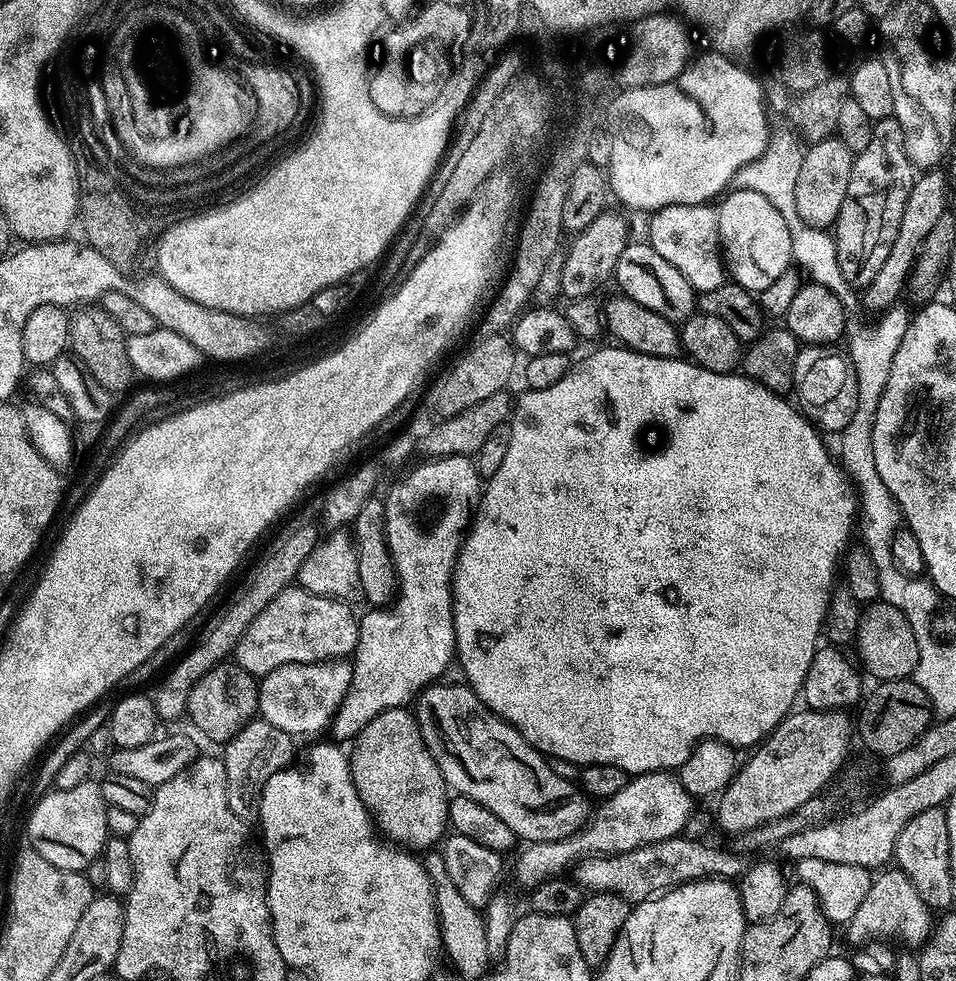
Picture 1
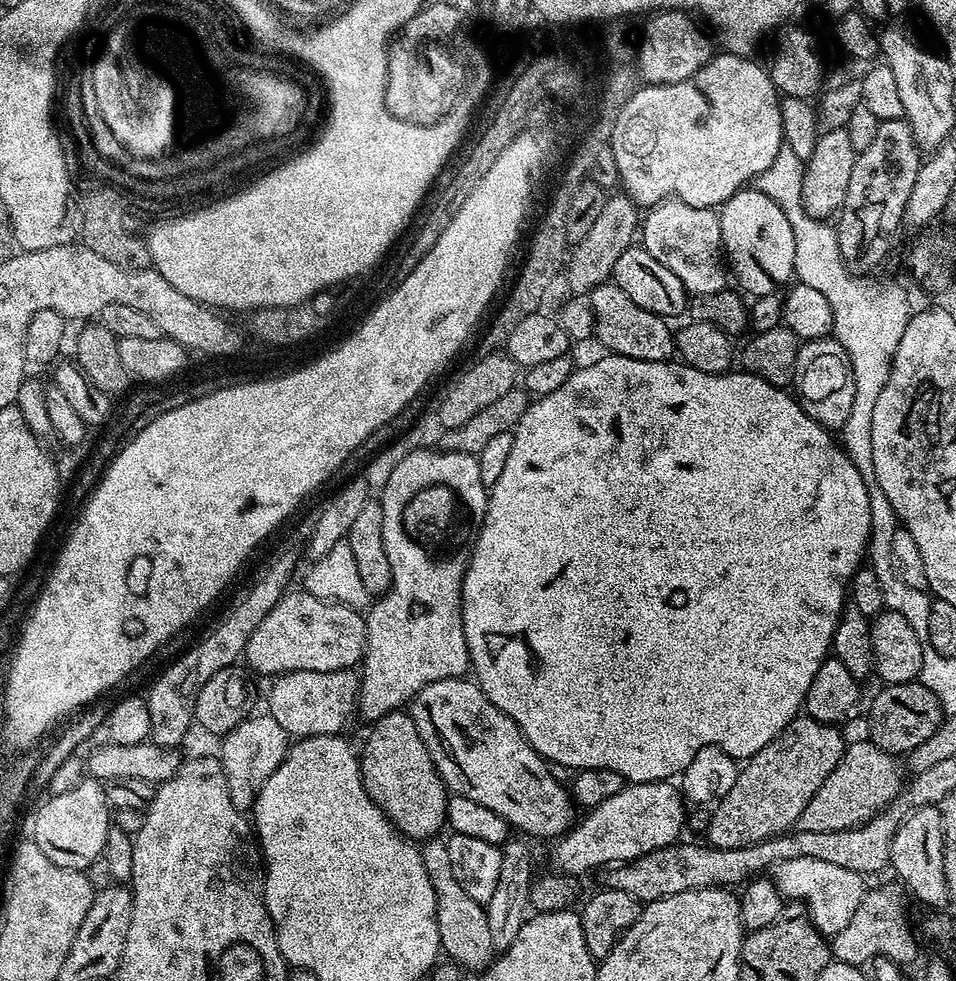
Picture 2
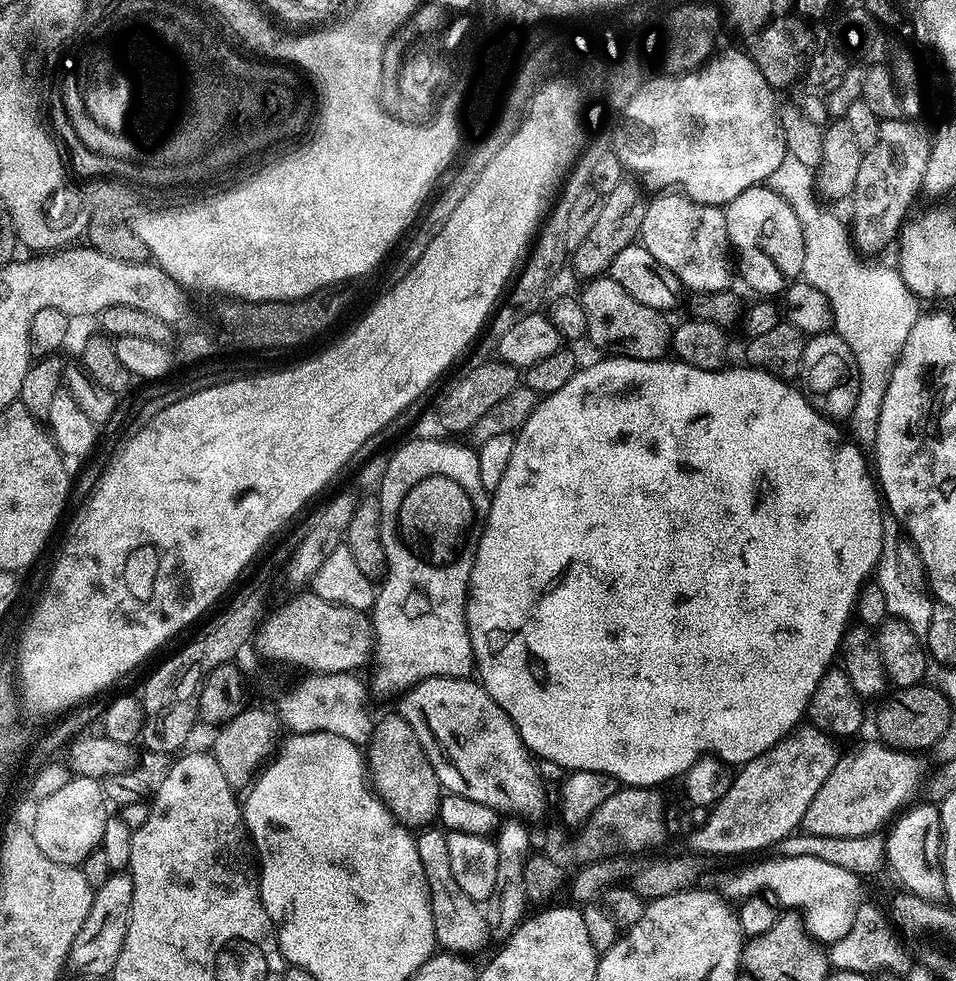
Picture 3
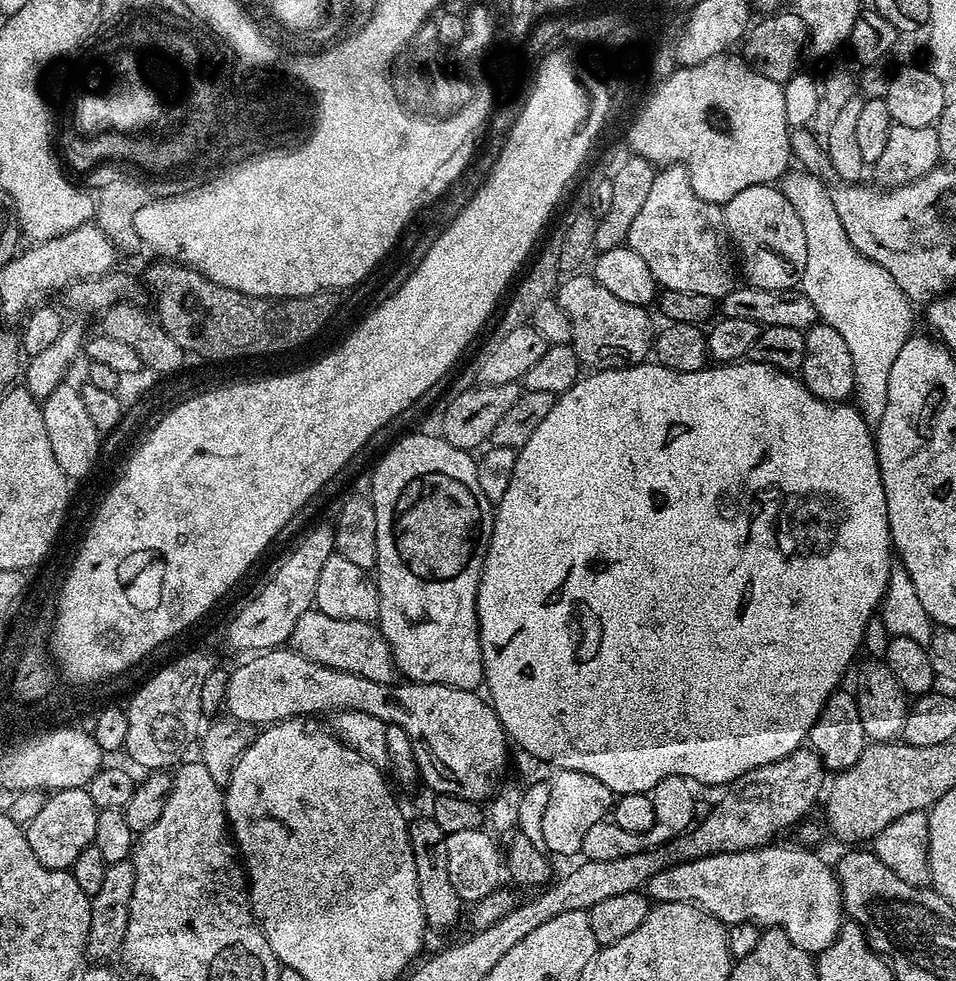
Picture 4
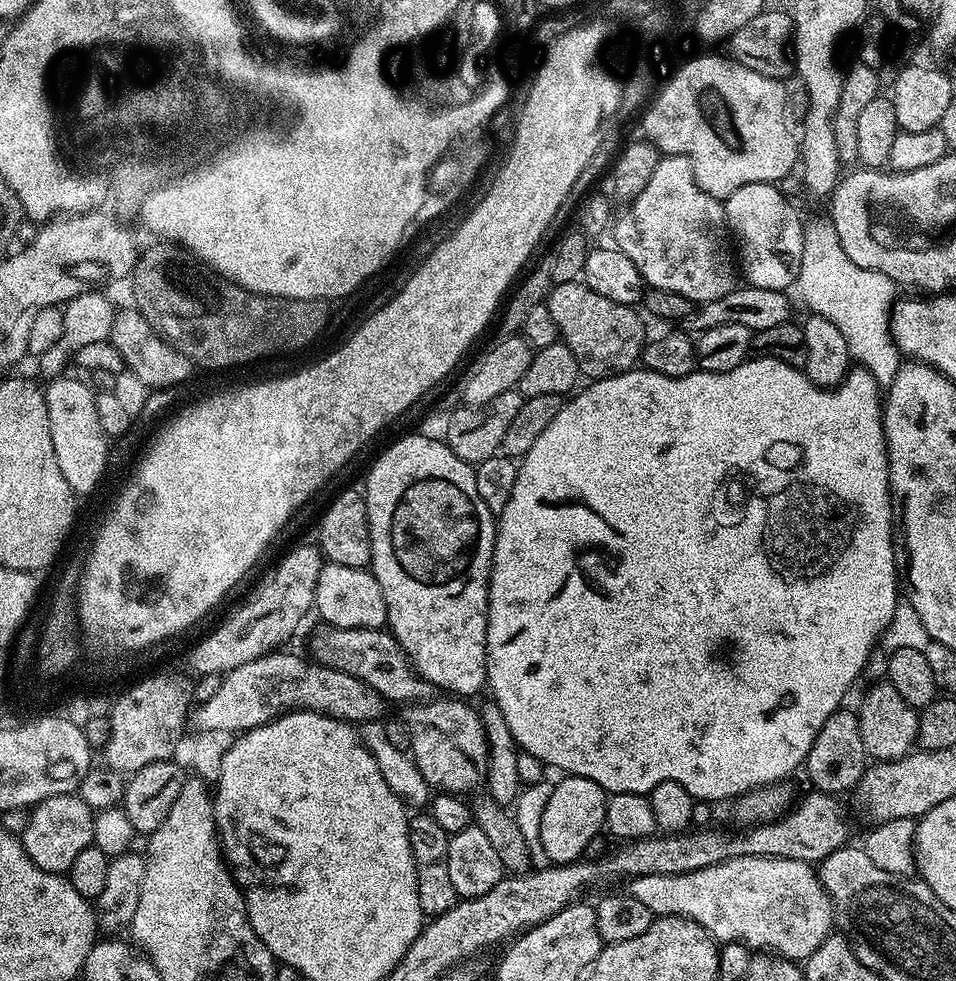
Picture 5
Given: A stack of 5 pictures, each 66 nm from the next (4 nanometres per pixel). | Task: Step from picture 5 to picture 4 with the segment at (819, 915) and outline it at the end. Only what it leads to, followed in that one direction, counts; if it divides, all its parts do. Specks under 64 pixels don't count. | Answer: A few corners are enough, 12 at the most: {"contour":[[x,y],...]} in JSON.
{"contour":[[804,846],[681,860],[661,904],[781,928],[822,953],[845,915],[833,865]]}

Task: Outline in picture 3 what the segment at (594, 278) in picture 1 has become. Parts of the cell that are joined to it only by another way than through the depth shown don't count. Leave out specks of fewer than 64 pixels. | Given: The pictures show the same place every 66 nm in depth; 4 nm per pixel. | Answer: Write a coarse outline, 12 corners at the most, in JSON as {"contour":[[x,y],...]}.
{"contour":[[623,178],[600,204],[595,227],[573,251],[583,278],[637,243],[648,200]]}

